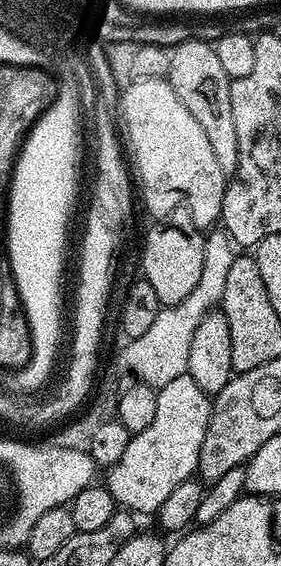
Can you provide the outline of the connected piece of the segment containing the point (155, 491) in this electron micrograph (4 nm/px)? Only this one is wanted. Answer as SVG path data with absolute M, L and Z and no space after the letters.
M187 372L159 386L156 398L158 412L150 427L141 433L133 433L130 447L126 447L122 459L118 459L118 463L106 473L107 487L114 495L117 506L136 515L159 511L162 503L166 503L170 496L170 491L174 491L174 487L186 479L180 469L195 470L202 439L206 439L206 427L212 414L209 394L204 393Z

